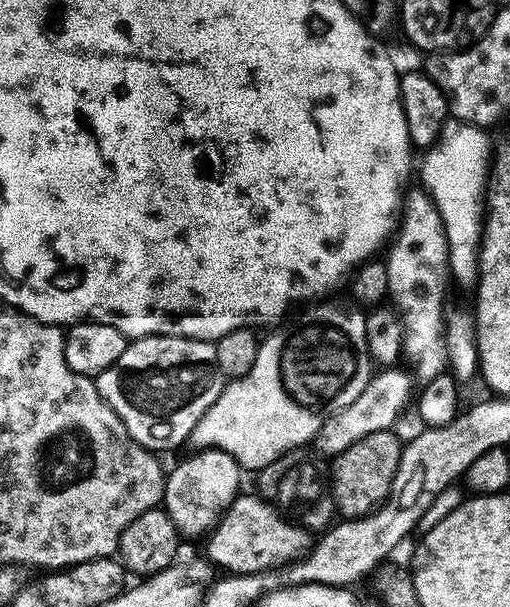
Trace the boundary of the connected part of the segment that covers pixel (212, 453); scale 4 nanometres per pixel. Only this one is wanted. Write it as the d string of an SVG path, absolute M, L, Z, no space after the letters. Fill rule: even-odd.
M200 450L192 455L196 456L182 461L173 472L167 473L162 501L168 517L184 538L200 535L203 537L205 533L215 528L220 522L220 517L236 501L241 491L242 469L233 456L215 450Z

